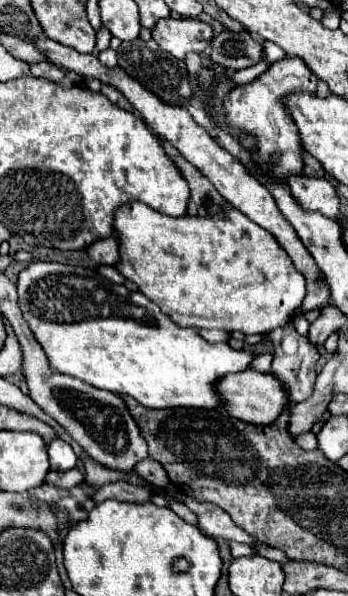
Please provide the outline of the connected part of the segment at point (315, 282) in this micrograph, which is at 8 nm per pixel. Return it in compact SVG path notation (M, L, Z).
M36 40L34 46L48 58L48 62L64 68L64 70L74 70L76 74L80 76L92 76L92 78L98 78L102 84L110 84L114 88L118 88L126 98L128 102L134 106L134 110L140 112L140 116L144 118L144 122L152 128L152 132L160 138L164 138L166 142L170 142L172 146L176 146L180 150L180 154L190 162L194 164L212 184L214 188L234 206L234 208L240 208L248 218L252 218L252 222L260 224L262 228L266 228L268 232L272 232L276 236L276 240L280 242L280 246L288 252L288 256L292 258L294 266L304 274L306 278L306 298L302 302L302 312L310 312L314 308L326 308L330 304L330 288L328 284L324 284L324 274L320 272L320 268L316 268L316 262L312 260L312 254L304 248L302 240L296 236L294 228L288 224L288 220L284 216L280 216L280 210L272 198L272 194L258 182L254 180L246 168L226 150L222 150L212 138L210 134L200 128L194 118L180 106L174 106L172 104L164 104L160 102L158 96L154 96L152 92L148 92L144 86L140 86L136 80L132 80L128 74L124 74L118 66L116 68L106 68L98 58L96 54L82 54L82 52L76 52L74 48L68 48L68 46L62 46L54 40Z

